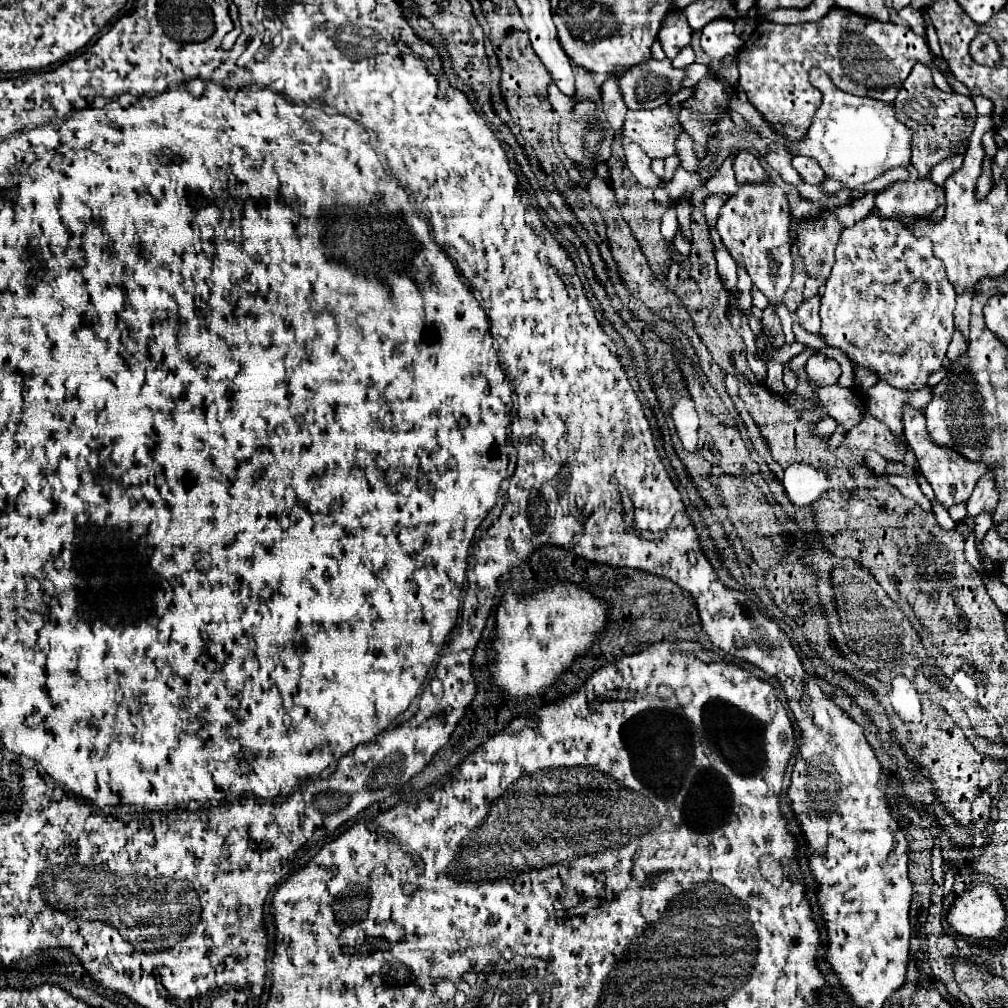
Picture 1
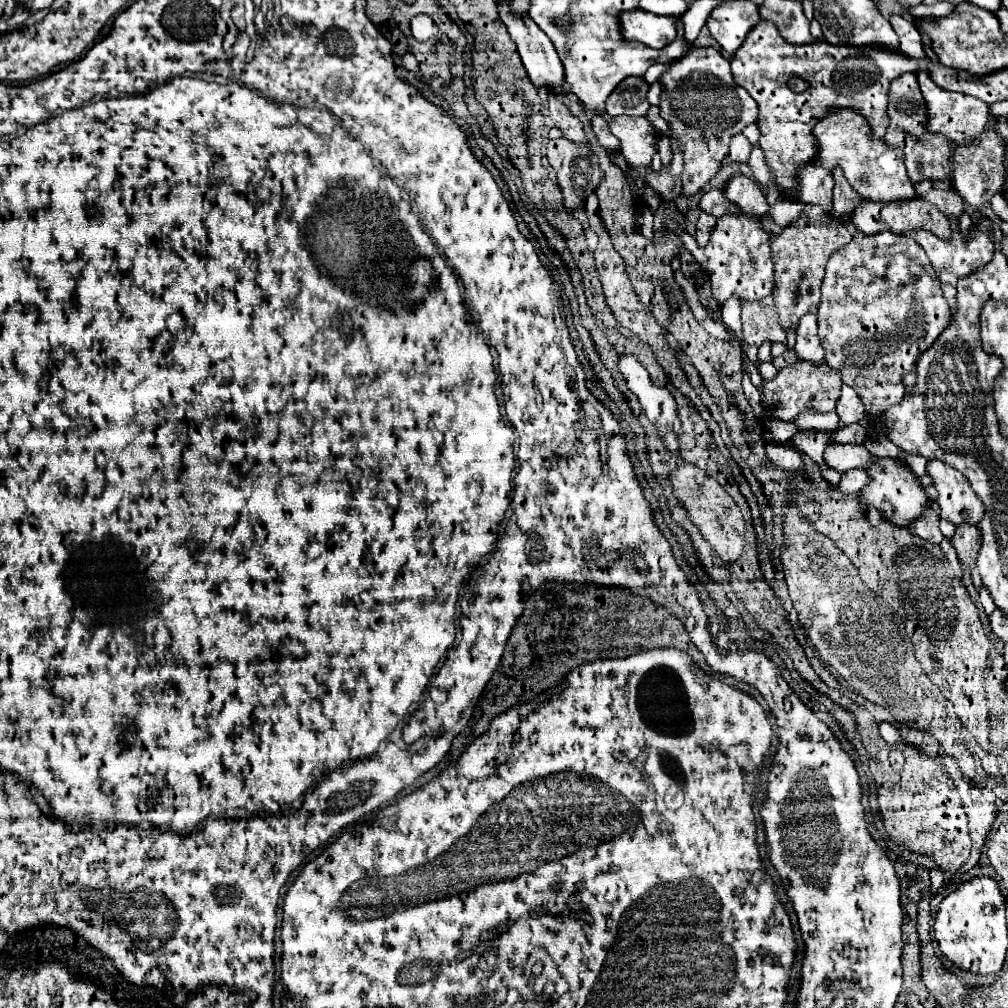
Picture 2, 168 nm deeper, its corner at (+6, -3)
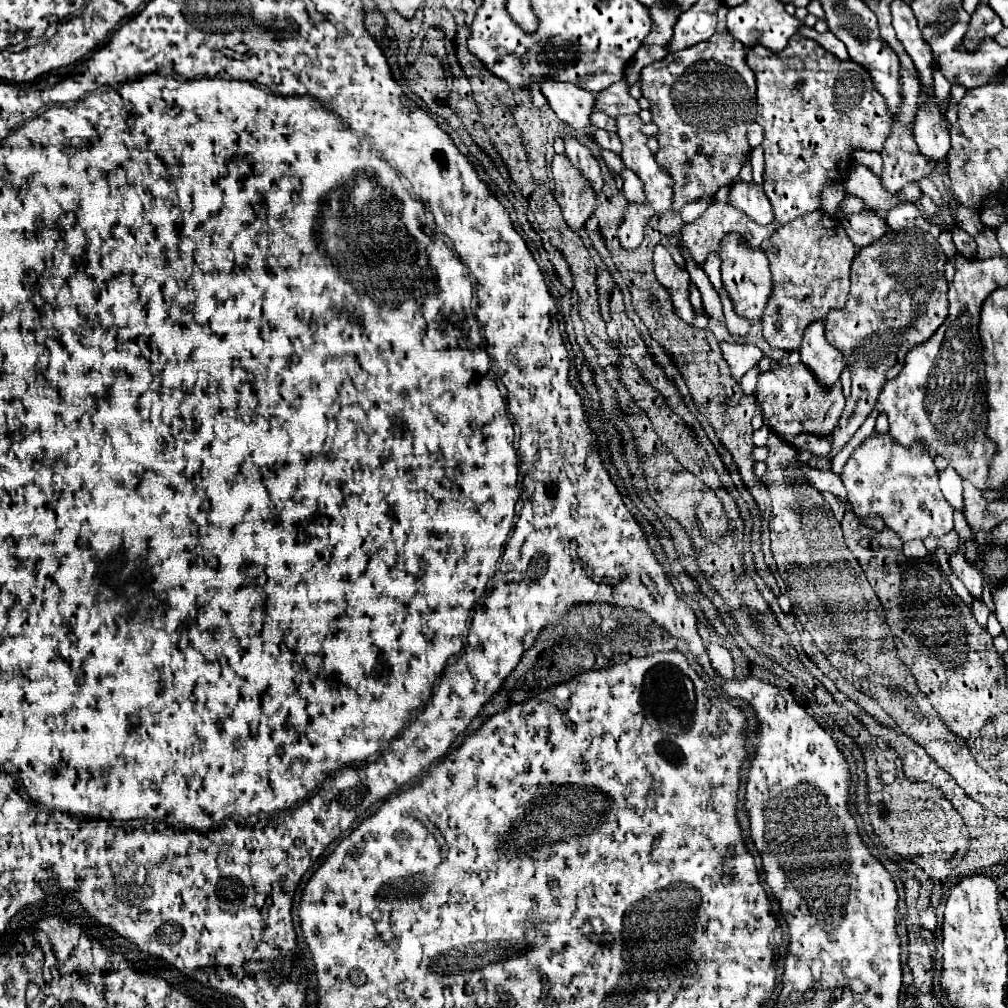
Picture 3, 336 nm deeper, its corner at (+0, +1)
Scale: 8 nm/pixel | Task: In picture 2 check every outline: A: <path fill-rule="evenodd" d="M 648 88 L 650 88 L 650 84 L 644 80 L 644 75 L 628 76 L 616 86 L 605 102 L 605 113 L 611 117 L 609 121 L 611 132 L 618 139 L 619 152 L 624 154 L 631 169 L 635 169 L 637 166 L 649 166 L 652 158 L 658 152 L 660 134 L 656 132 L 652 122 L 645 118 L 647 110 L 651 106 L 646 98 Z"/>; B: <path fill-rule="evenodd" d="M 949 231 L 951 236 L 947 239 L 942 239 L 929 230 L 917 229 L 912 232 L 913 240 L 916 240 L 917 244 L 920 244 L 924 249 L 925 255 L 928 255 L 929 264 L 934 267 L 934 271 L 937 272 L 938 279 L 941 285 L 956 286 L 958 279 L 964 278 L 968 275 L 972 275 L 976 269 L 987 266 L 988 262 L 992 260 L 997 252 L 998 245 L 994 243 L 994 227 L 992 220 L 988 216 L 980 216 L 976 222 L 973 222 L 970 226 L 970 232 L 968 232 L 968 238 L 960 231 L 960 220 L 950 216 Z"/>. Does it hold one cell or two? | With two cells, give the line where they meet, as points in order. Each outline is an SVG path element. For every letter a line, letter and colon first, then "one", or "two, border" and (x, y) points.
A: two, border (644, 117), (620, 114), (611, 118)
B: one

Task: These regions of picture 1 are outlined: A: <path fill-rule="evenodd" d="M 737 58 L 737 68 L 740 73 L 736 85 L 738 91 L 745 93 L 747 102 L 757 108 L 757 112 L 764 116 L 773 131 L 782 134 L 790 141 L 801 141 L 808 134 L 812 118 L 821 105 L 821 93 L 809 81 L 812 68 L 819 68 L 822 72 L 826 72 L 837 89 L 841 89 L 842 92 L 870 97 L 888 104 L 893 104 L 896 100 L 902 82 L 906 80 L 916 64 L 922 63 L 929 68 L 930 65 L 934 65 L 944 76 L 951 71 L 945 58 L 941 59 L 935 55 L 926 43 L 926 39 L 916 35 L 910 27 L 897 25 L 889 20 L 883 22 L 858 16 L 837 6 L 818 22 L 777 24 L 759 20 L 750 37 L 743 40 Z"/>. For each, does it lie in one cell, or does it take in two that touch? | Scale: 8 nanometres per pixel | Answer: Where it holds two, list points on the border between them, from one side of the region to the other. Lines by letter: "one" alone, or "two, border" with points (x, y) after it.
A: one

